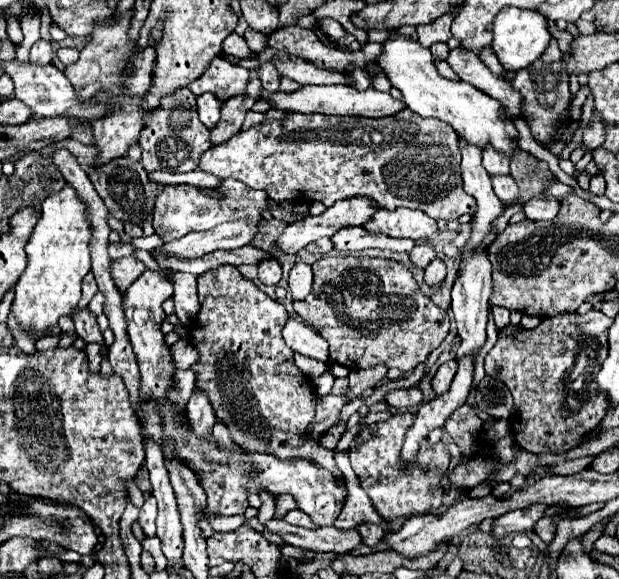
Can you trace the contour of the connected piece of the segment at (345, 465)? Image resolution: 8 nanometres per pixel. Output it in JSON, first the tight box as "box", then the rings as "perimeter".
{"box":[333,450,389,530],"perimeter":[[[339,450],[335,454],[335,462],[337,462],[337,468],[343,470],[347,490],[349,490],[349,498],[347,498],[347,502],[345,502],[337,522],[333,526],[341,528],[341,530],[349,530],[349,528],[357,528],[363,522],[371,522],[371,524],[377,524],[385,530],[389,530],[386,521],[381,520],[379,514],[373,510],[371,500],[365,494],[365,490],[359,486],[359,480],[357,480],[357,476],[349,464],[349,456],[345,454],[345,450]]]}

